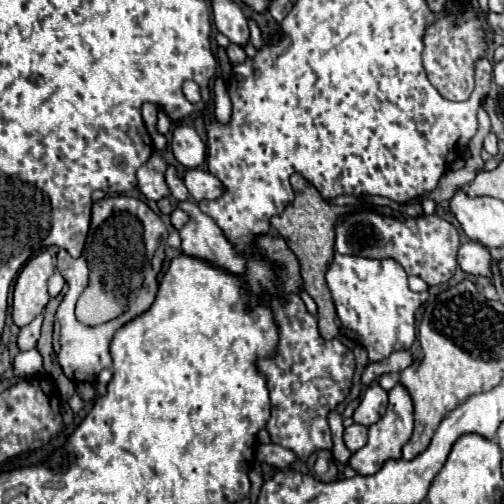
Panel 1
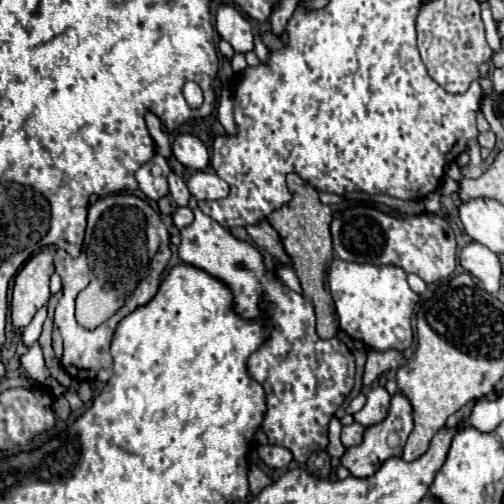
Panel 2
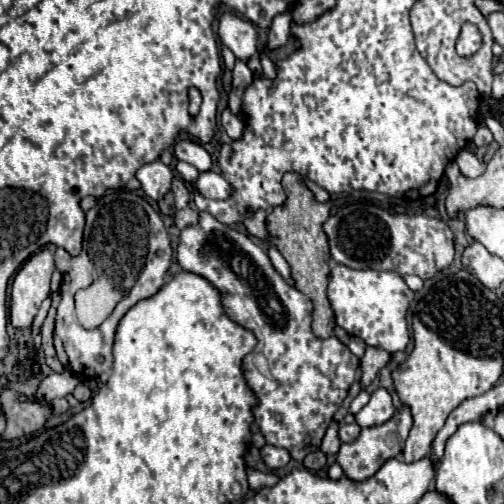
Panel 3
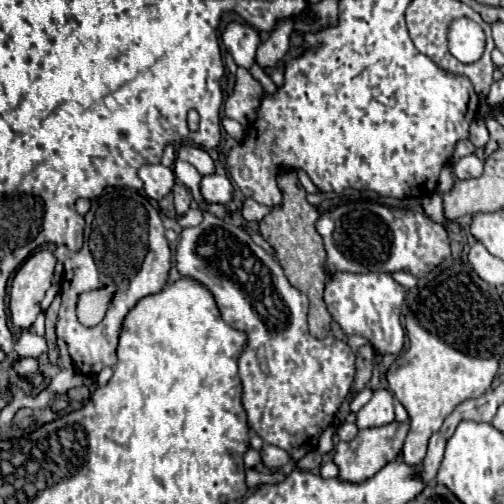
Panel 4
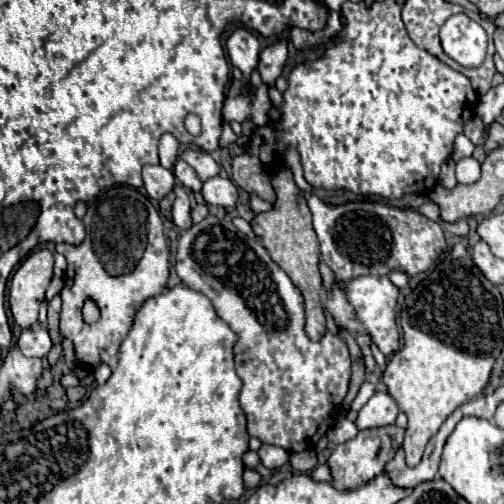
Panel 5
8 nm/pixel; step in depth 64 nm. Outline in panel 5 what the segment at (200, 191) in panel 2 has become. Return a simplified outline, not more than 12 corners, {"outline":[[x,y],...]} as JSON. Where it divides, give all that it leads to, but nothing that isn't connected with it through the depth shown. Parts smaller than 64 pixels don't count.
{"outline":[[214,176],[202,186],[208,204],[234,206],[238,188],[230,178]]}

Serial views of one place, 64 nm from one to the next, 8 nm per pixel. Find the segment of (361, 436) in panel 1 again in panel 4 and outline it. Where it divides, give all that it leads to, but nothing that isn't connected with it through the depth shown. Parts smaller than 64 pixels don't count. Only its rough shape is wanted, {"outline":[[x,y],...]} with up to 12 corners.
{"outline":[[344,422],[336,426],[340,440],[352,440],[358,434],[356,424]]}

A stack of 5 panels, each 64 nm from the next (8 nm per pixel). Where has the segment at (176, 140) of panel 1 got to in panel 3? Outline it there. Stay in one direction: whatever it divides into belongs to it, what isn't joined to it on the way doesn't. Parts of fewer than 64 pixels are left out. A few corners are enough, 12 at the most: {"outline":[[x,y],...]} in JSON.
{"outline":[[178,140],[174,156],[198,172],[212,168],[212,158],[202,144]]}

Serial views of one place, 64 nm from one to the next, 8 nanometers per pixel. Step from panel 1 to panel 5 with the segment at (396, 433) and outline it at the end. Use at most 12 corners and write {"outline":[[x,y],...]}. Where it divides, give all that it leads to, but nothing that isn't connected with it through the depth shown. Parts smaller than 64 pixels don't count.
{"outline":[[400,426],[360,430],[328,466],[336,488],[370,482],[402,446]]}

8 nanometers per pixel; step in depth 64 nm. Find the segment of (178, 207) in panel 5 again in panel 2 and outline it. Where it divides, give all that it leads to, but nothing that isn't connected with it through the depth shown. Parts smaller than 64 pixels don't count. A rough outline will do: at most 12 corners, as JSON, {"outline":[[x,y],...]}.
{"outline":[[168,174],[170,194],[178,206],[188,206],[190,192],[186,182]]}

